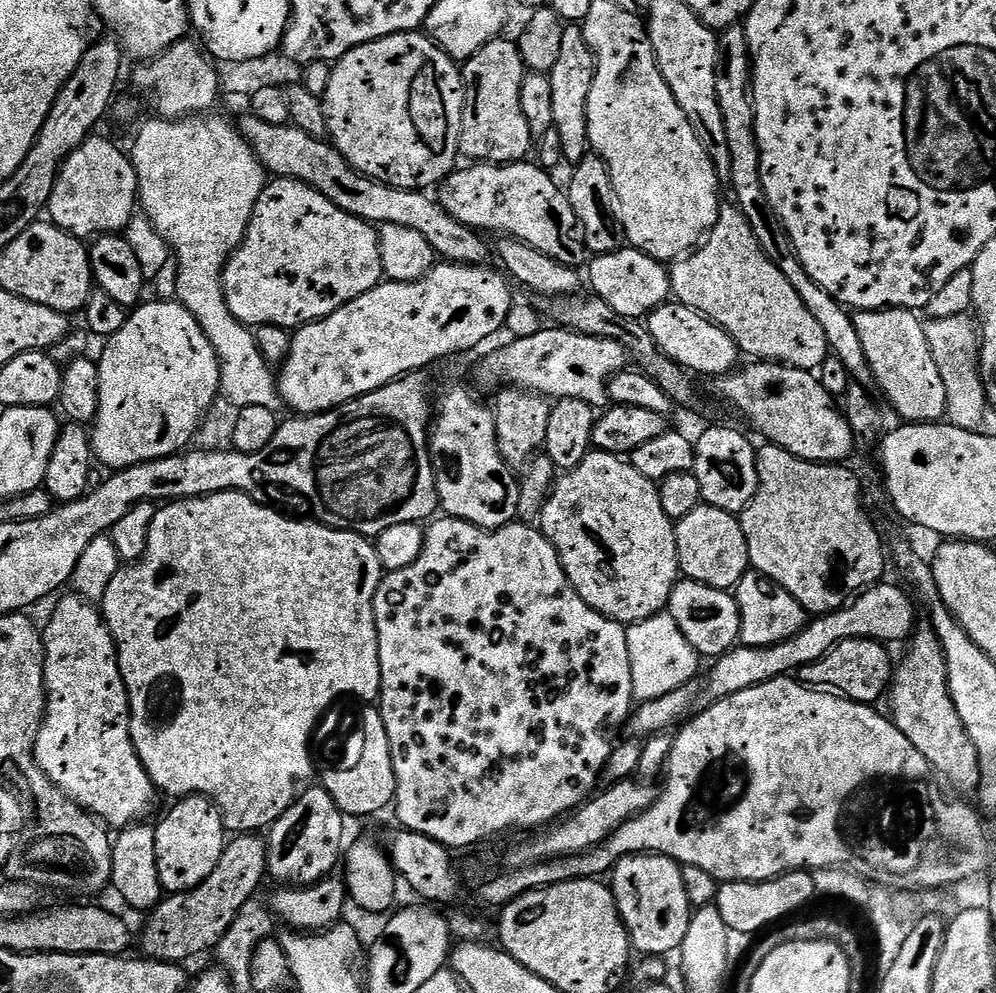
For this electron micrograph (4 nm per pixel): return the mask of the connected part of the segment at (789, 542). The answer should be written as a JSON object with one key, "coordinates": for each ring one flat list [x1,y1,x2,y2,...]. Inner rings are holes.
{"coordinates":[[771,442,765,443,756,448,756,465,758,466,759,488,756,489,754,498,744,507,743,512,739,513,738,519,742,526,742,534,746,538,748,547,748,562,755,571,760,572,768,580,774,581,778,586,782,586,806,609,809,614,823,614,825,612,834,612,837,608,844,607,849,603,850,598,855,597,857,593,866,588,871,588,873,584,881,579,884,572,884,560,886,564,886,544,880,541,880,532,874,525,868,521,868,512,864,509,864,504,860,501,860,480,839,463,835,464,817,464,811,460,799,460,794,454,790,454,784,448,779,448,777,444]]}

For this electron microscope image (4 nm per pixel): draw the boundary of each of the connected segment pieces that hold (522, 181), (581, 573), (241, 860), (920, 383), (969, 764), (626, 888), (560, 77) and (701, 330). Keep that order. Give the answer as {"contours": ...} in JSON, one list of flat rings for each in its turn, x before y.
{"contours":[[[472,162,467,165,469,168,457,167,439,185,438,203,450,218,467,228,474,228,481,234,504,232,500,234,528,244,546,254,546,258,554,258,554,262,579,269,590,253,584,246,584,235,568,201,567,191,561,185,559,188,539,163,528,163]],[[589,452,577,468,557,479,538,527,554,546,574,590,596,612,627,626,661,615,667,609,670,594,682,576,676,525,662,510,659,487,650,478,642,478,627,459,610,452]],[[256,834,233,835,225,843,222,858,218,858,218,866,214,866,214,874,210,874,210,878,185,892,165,895,147,913,148,921,140,936,139,955,154,960,185,962,191,956,211,953,229,930,230,924,238,918,242,906,257,895,255,892,266,880,267,870,267,843]],[[879,308,856,312,852,317,854,330,858,330,858,338,862,342,862,350,866,350,866,362,872,371,872,379,884,391,888,404,904,422,913,424,931,424,945,419,947,410,945,383,938,374,937,363,930,352,930,345,923,333,923,319,915,311,906,308]],[[917,623,906,647,908,653,901,658,900,664,898,660,890,681,890,719,910,742,914,742,937,773,941,772,958,791,975,793,980,786,978,750,974,750,974,742,970,742,970,734,966,734,958,710,954,710,948,689,946,658,931,624]],[[655,854,625,856,610,873,610,887,635,951,637,948,645,952,643,955,648,958,664,958,667,952,675,953,683,945,694,909,686,898,682,867,676,861]],[[568,24,562,34,562,47,558,62,554,62,551,72,547,73,550,82,552,104,554,106,554,126,562,137,562,154,569,165,575,166,583,156,589,155,588,142,588,95,594,86,596,56,584,37,580,24]],[[679,302,660,304,646,317,646,327,650,338,654,338,654,342,662,355,669,356,674,363,682,366,690,373,699,374,701,372,704,376,719,378,728,375,729,372,737,367,736,356,738,357,738,349,731,334,726,330,722,330,707,316,700,315,700,313,688,308,685,304]]]}

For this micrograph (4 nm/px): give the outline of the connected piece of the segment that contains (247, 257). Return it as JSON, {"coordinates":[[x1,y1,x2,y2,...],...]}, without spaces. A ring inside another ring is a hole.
{"coordinates":[[272,178,267,181,254,206,244,241,224,268,222,286,230,314,243,324,258,329,272,324,285,330,295,330,302,324,311,324,334,314,354,298,366,294,381,283,382,256,380,234,367,220,346,214,330,198,318,194,301,180]]}

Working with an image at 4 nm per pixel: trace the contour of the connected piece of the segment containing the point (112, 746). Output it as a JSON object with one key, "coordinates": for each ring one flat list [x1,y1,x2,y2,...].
{"coordinates":[[75,594,61,595,60,601,56,604,56,609,52,612,52,617,48,620,48,625,43,625,42,635,44,637,44,685,48,695,48,708,44,711,44,724,36,735,36,761,38,766,42,766,45,774,55,782,66,795,78,806,82,806,88,813,95,816,97,820,103,822,109,829,119,830,127,828,129,824,143,821,144,816,152,808,152,803,158,797,156,783,148,777,148,772,142,766,142,762,136,753,136,747,130,734,131,716,128,715,128,691,124,685,124,679,120,673,120,663,116,657,116,643,110,634,108,624,105,622,101,609,95,603,89,602,82,596]]}

